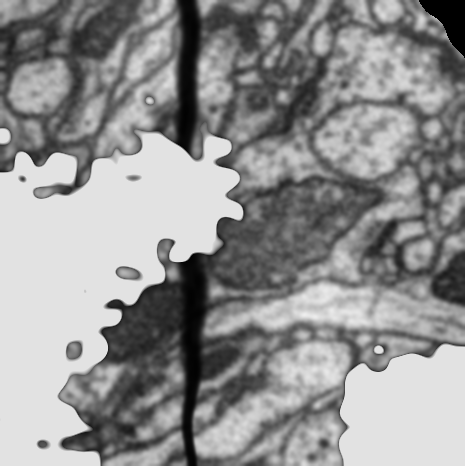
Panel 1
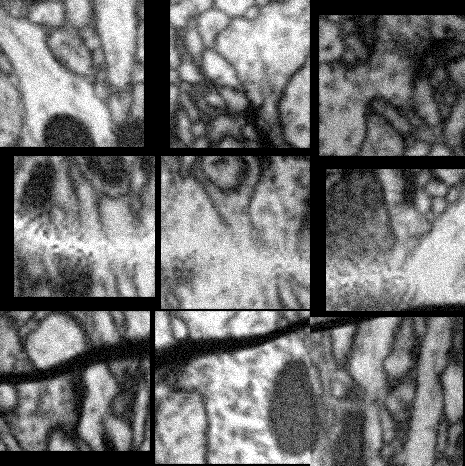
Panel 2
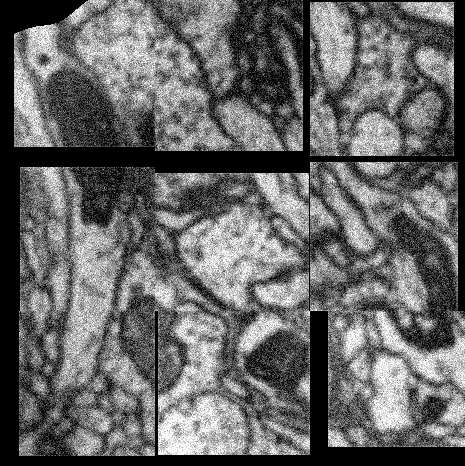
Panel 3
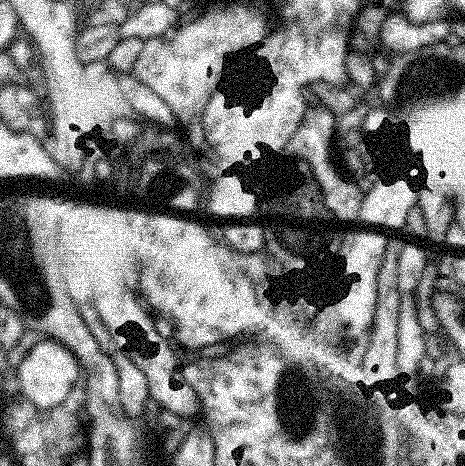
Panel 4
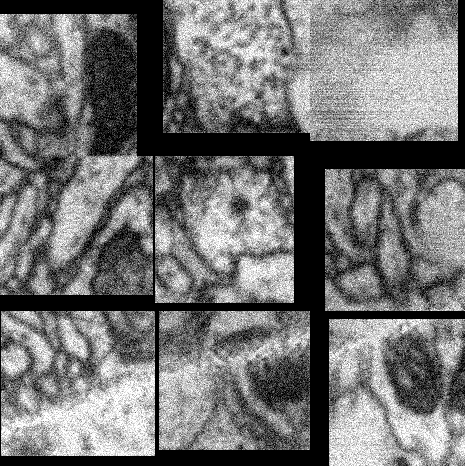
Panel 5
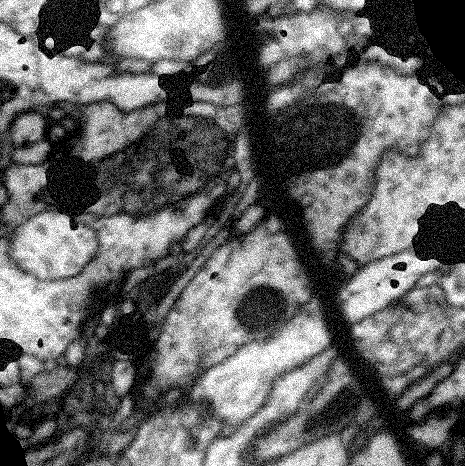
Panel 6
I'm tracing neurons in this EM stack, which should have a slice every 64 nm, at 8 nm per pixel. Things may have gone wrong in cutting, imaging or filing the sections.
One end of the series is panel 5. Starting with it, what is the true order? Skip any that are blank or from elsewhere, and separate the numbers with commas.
5, 3, 4, 2, 1, 6

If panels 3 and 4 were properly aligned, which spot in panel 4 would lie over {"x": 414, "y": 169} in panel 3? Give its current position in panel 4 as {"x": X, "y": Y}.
{"x": 17, "y": 351}

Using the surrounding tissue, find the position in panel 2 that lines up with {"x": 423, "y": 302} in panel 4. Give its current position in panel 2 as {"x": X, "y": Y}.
{"x": 452, "y": 343}

